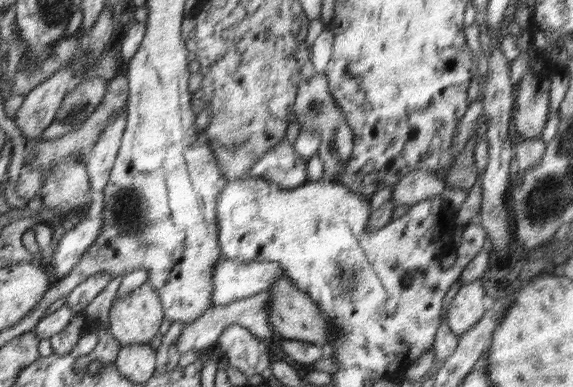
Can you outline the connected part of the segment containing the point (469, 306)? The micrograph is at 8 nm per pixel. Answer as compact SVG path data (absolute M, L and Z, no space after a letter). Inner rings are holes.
M474 280L461 286L450 302L446 313L446 324L458 340L466 335L484 316L489 304L483 290L482 280Z

